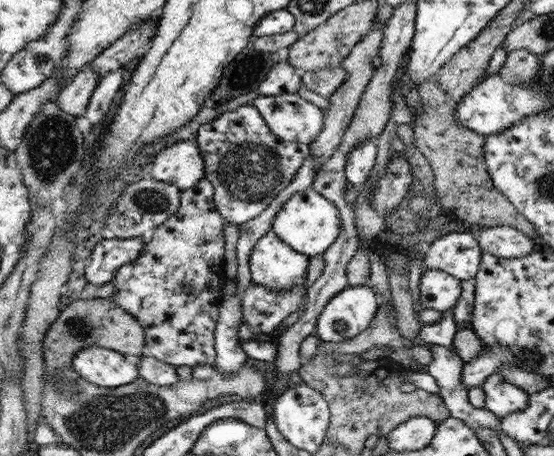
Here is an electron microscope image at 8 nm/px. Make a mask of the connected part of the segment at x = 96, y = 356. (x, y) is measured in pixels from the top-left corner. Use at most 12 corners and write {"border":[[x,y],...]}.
{"border":[[113,348],[78,353],[75,370],[102,387],[141,378],[138,361]]}

